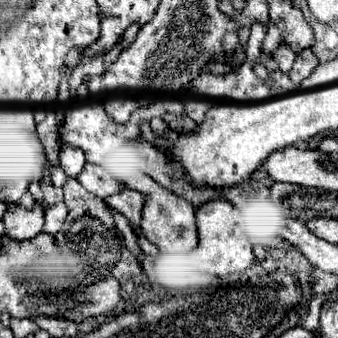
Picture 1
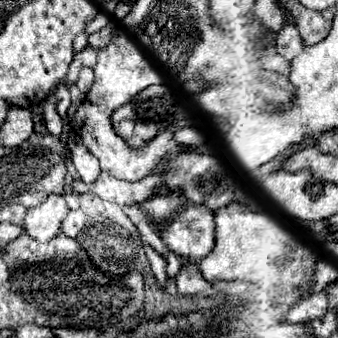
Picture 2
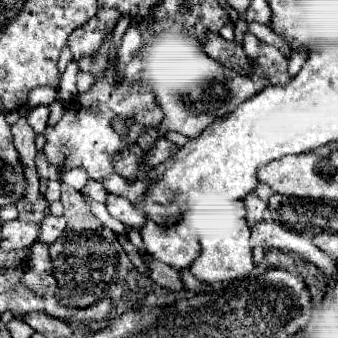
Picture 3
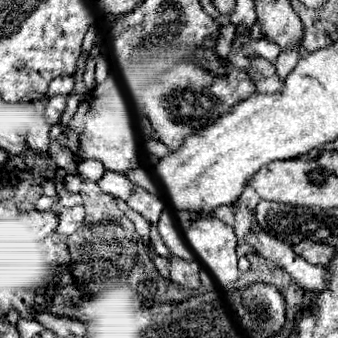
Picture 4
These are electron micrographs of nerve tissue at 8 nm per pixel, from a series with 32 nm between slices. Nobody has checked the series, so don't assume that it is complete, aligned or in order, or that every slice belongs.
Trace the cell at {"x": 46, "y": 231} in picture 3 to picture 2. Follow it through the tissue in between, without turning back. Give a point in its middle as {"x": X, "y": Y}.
{"x": 72, "y": 224}

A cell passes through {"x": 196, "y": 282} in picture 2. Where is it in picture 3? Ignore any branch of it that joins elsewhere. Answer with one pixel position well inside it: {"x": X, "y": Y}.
{"x": 162, "y": 274}

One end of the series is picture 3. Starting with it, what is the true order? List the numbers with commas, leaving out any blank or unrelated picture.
3, 4, 1, 2

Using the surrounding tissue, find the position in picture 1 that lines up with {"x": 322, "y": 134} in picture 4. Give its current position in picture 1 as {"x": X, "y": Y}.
{"x": 327, "y": 122}

